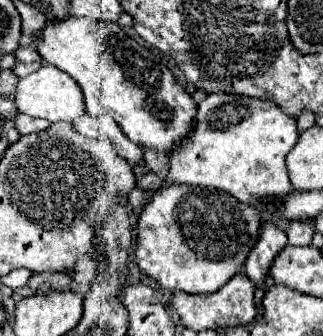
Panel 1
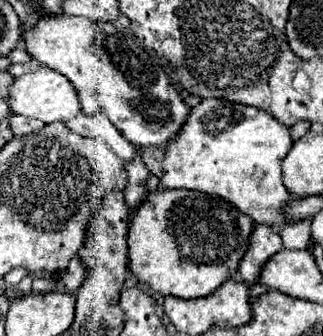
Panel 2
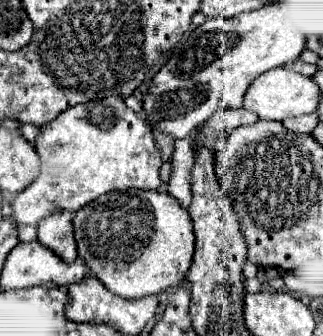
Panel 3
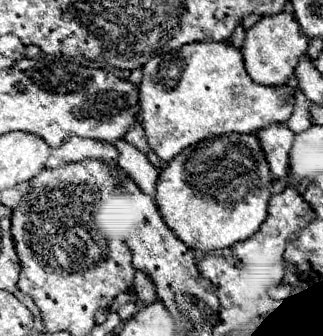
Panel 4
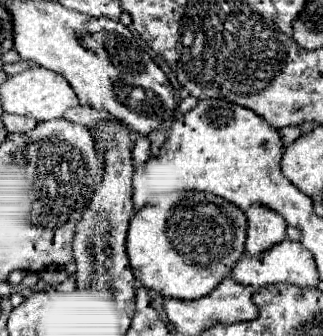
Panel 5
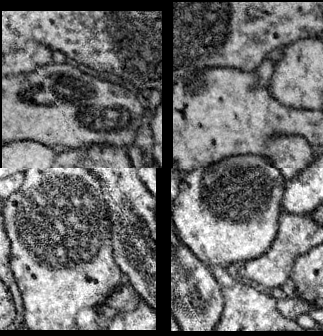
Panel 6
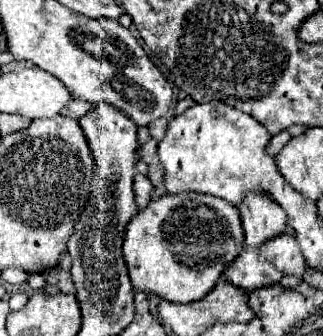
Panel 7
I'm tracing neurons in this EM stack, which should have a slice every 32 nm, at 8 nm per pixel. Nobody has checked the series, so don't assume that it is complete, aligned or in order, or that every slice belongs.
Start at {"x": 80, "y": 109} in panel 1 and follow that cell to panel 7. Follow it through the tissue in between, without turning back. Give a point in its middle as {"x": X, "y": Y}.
{"x": 31, "y": 92}

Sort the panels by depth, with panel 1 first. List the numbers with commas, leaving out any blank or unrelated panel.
1, 2, 4, 3, 5, 6, 7

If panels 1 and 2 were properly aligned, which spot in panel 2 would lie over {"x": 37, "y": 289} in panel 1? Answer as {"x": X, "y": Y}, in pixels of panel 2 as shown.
{"x": 31, "y": 290}

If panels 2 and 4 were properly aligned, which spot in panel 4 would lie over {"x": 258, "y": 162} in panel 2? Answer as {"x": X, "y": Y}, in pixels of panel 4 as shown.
{"x": 226, "y": 81}

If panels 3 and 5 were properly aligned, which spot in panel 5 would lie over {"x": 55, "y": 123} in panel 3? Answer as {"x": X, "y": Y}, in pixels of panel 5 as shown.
{"x": 267, "y": 123}

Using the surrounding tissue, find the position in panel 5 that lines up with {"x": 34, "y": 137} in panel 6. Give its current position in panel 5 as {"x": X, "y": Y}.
{"x": 64, "y": 76}

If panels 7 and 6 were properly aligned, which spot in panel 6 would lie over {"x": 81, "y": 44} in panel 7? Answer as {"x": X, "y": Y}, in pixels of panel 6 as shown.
{"x": 33, "y": 101}

